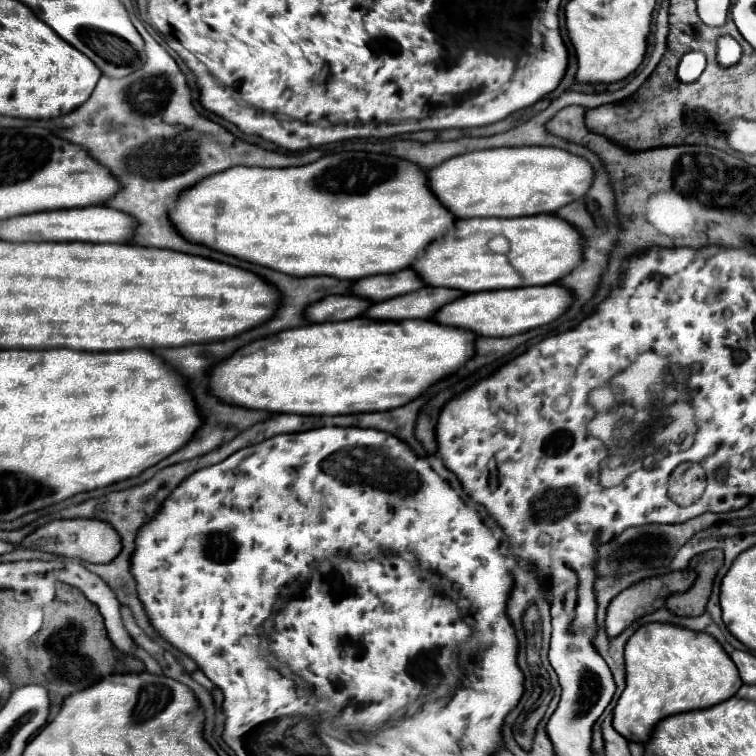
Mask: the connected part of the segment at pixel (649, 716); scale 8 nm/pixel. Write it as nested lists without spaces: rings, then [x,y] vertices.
[[[645,624],[625,646],[627,688],[615,710],[613,728],[629,742],[647,744],[655,726],[673,714],[711,708],[735,696],[743,684],[733,660],[721,644],[701,632],[691,632],[673,624]]]

